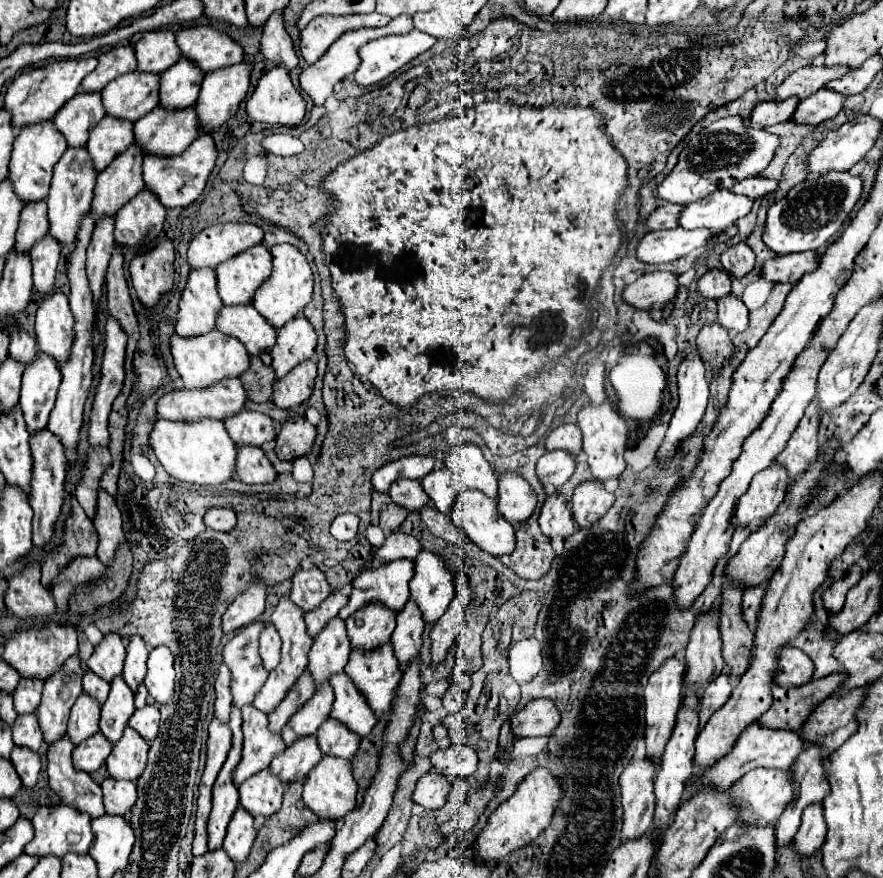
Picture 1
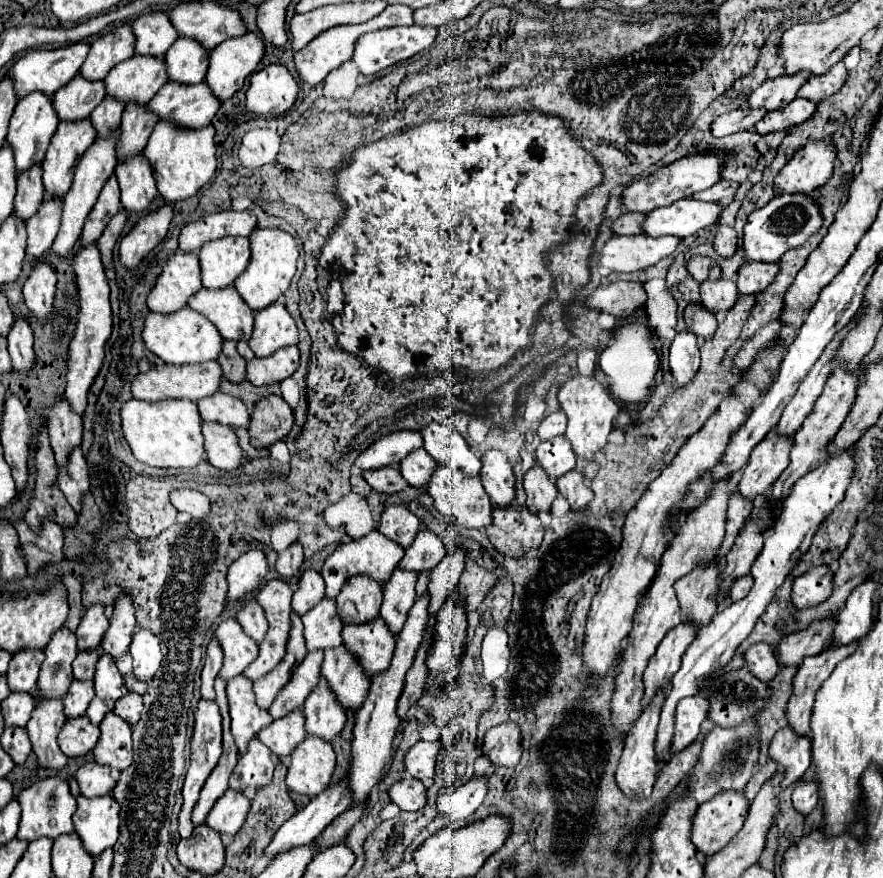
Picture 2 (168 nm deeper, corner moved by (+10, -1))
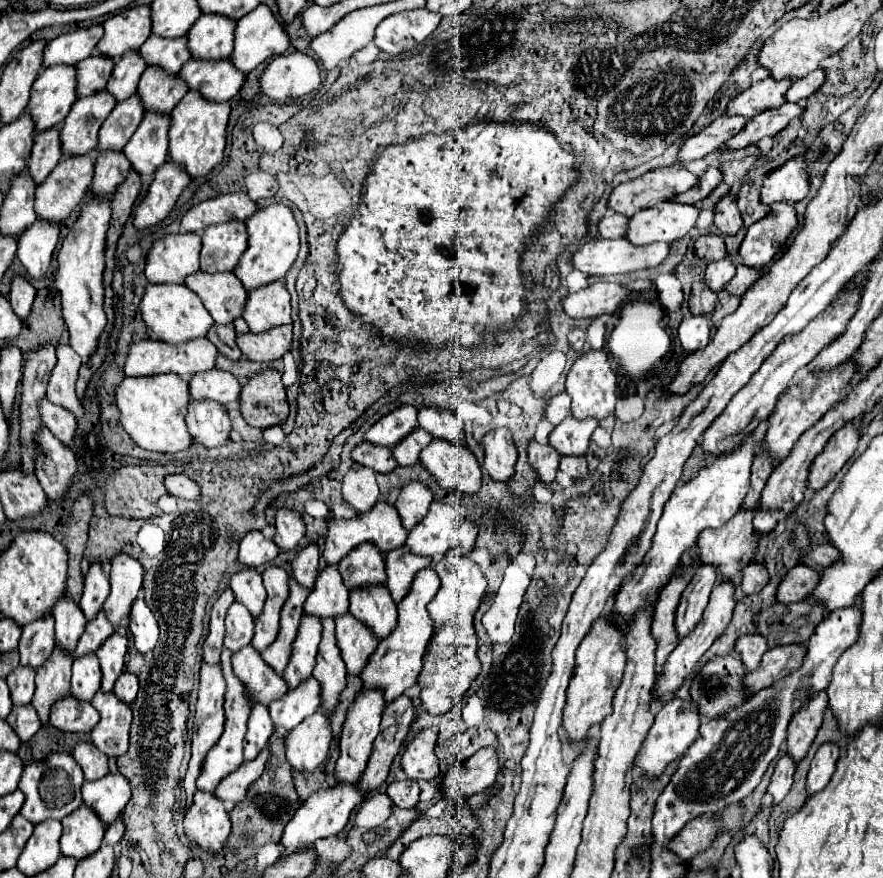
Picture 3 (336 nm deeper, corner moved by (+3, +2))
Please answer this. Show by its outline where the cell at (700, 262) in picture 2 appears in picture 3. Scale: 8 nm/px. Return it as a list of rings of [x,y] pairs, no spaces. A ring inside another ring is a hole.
[[[701,235],[695,241],[695,255],[705,263],[721,261],[721,259],[727,257],[725,243],[723,243],[723,239],[719,235]]]

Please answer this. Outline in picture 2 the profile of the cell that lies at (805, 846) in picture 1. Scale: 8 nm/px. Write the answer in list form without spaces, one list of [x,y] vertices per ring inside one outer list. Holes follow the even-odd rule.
[[[812,780],[812,782],[798,782],[794,792],[792,792],[792,802],[794,802],[794,808],[800,812],[800,814],[808,814],[816,804],[818,804],[820,796],[818,796],[818,784]]]

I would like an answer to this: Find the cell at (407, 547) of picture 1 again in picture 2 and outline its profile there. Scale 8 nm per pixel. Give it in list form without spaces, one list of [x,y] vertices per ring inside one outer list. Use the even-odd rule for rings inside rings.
[[[392,504],[384,508],[378,530],[406,548],[418,534],[418,528],[420,528],[420,520],[408,510],[406,504]]]

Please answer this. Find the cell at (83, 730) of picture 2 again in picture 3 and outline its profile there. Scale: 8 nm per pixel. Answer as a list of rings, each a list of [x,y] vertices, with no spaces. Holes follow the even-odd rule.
[[[67,697],[57,701],[51,711],[51,725],[69,733],[91,733],[99,723],[97,709],[91,703]]]

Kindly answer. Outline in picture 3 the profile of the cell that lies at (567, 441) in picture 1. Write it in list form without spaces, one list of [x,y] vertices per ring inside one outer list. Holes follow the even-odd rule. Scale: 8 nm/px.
[[[559,393],[547,401],[547,421],[557,427],[565,417],[571,417],[571,399],[567,393]]]

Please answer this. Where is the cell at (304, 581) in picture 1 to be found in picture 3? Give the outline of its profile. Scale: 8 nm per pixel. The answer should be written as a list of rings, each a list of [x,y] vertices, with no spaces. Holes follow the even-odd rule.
[[[279,509],[277,511],[277,535],[275,535],[275,543],[283,553],[289,551],[297,551],[303,537],[305,537],[305,523],[303,519],[289,511],[289,509]]]

